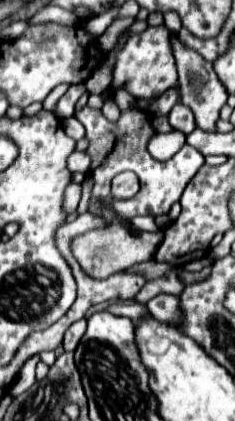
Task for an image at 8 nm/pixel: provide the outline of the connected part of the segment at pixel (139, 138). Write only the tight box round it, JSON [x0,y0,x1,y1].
[75,106,203,220]

